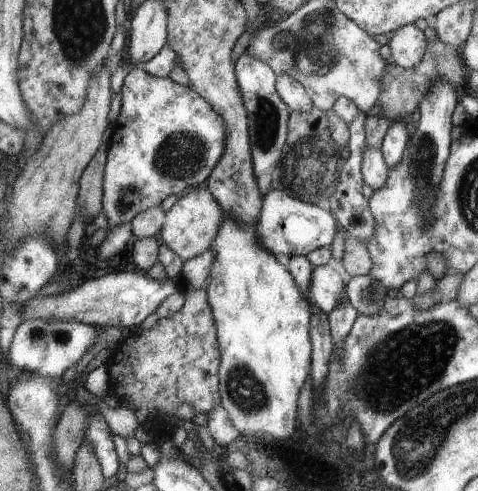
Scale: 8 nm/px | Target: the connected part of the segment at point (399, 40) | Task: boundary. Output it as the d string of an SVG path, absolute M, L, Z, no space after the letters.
M414 24L398 28L388 43L391 50L389 64L402 68L417 67L424 58L427 41L425 34Z

